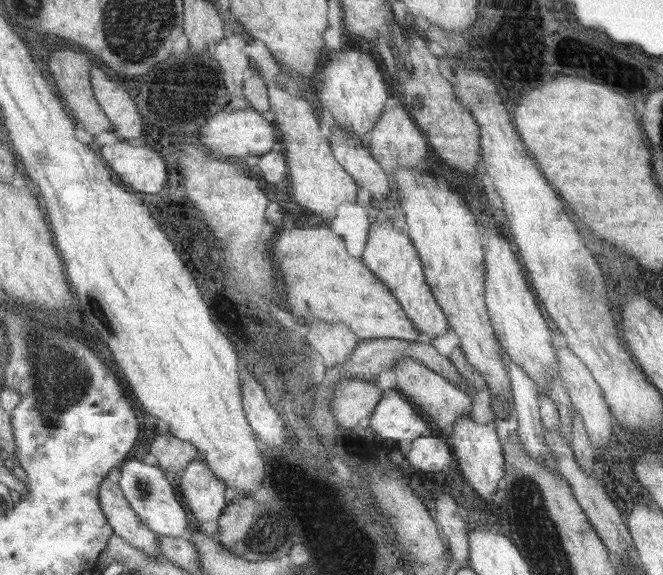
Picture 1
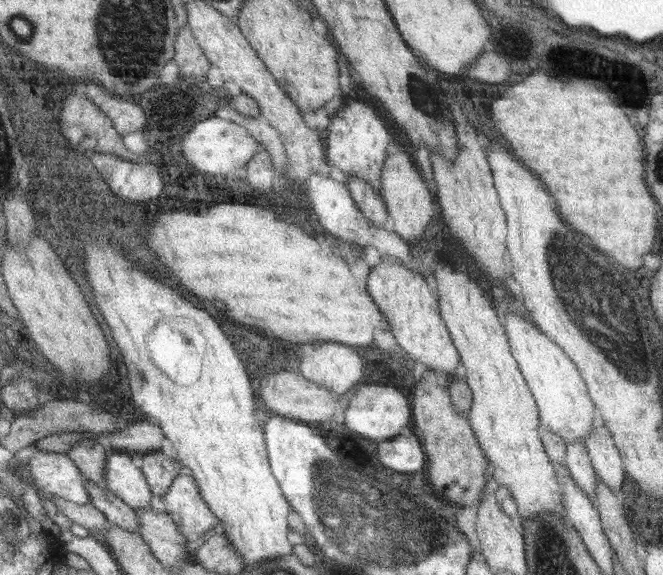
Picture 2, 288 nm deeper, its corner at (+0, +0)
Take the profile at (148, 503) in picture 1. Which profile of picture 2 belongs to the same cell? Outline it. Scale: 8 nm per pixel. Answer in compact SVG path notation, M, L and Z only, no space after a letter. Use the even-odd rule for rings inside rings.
M113 452L107 460L107 478L105 484L113 490L121 500L125 500L135 510L151 508L153 488L141 468L135 468L133 454L129 452Z

